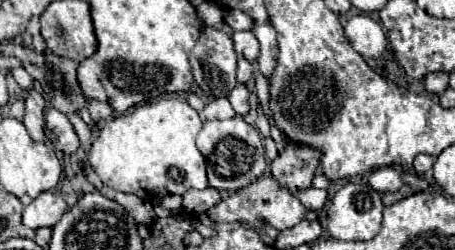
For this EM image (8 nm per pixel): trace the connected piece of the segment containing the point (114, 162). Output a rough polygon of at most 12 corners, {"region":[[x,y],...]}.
{"region":[[176,96],[101,128],[89,162],[143,200],[209,186],[203,122]]}

